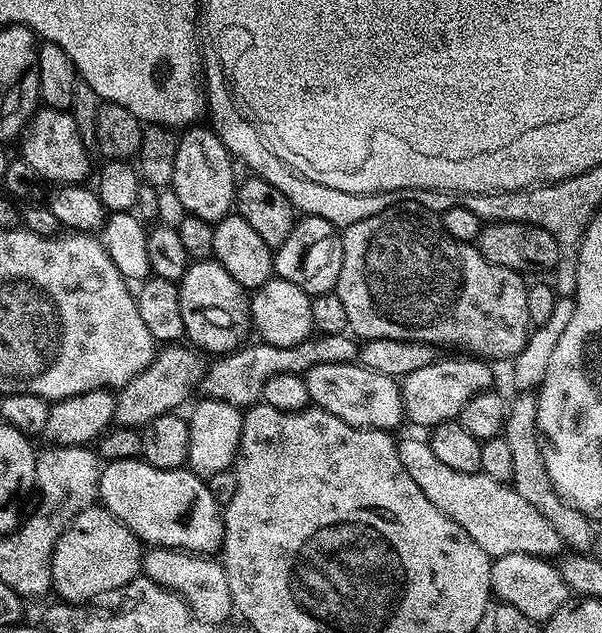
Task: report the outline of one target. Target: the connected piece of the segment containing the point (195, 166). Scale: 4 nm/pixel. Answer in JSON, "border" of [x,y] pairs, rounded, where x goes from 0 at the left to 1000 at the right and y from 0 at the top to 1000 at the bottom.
{"border":[[[352,204],[326,205],[299,213],[291,240],[291,272],[284,297],[291,310],[297,310],[309,338],[322,338],[331,348],[359,354],[377,343],[390,325],[390,250],[374,232],[374,224]]]}

